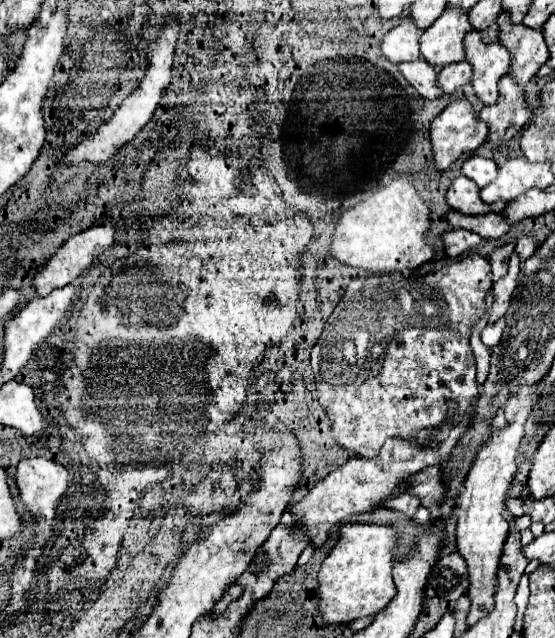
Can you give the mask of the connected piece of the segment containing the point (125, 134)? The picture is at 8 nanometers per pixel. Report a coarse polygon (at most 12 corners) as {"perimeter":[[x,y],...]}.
{"perimeter":[[178,22],[150,46],[146,76],[66,164],[110,160],[152,118],[172,80]]}

